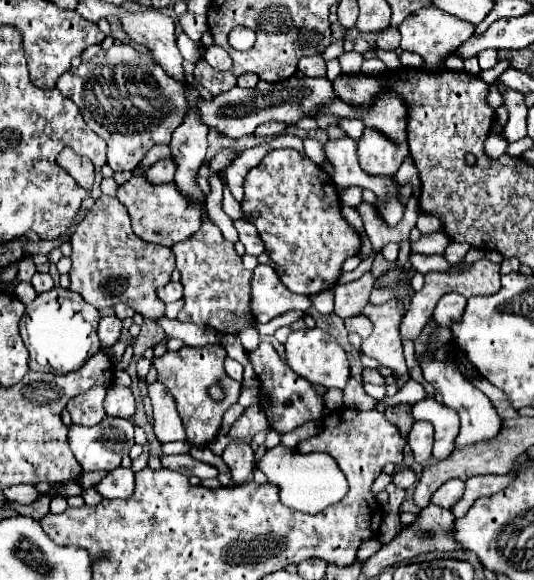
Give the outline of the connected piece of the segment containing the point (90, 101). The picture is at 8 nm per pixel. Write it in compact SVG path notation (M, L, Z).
M112 45L108 51L94 55L90 61L82 61L78 69L66 71L58 79L56 89L64 97L72 99L78 105L86 125L92 131L96 131L108 143L106 163L114 171L132 171L140 163L140 159L148 153L148 149L152 145L156 145L156 143L168 145L172 131L178 125L156 125L156 121L160 121L160 119L164 119L166 115L172 115L172 113L178 113L178 115L186 113L184 87L180 87L180 83L176 83L172 77L168 77L164 73L164 69L148 53L138 53L130 45Z

